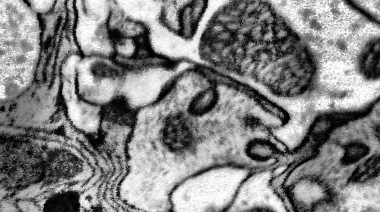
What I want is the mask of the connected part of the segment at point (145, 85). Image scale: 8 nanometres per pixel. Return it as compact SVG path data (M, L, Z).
M83 56L79 68L77 68L77 88L79 96L91 104L97 106L111 106L119 104L123 110L135 114L141 108L153 104L165 90L173 84L173 80L189 70L198 70L199 67L192 62L181 60L171 64L143 64L139 68L127 68L115 62L115 58L105 56Z

